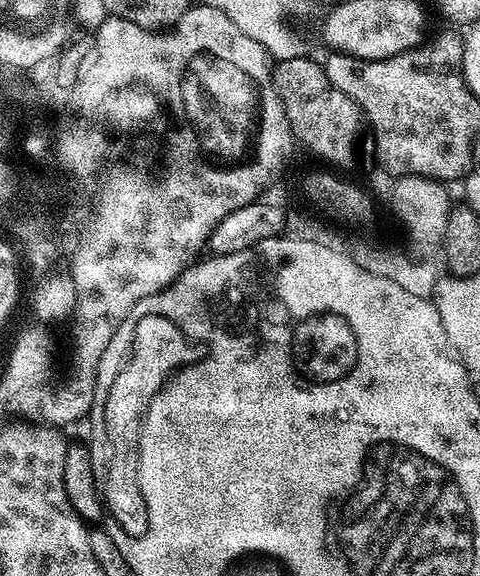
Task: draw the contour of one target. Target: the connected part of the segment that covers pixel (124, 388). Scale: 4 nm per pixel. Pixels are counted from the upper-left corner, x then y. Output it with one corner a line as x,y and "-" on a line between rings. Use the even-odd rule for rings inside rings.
150,314
137,320
135,329
139,332
139,354
130,354
135,357
135,362
129,358
124,361
105,402
105,442
111,445
111,463
107,466
107,479
101,482
101,497
109,518
120,526
118,529
141,539
149,528
149,512
139,483
139,433
143,431
143,417
158,392
155,386
161,389
167,383
163,374
170,378
175,373
171,366
182,370
179,362
190,366
200,361
201,353
200,347
176,322
160,314

